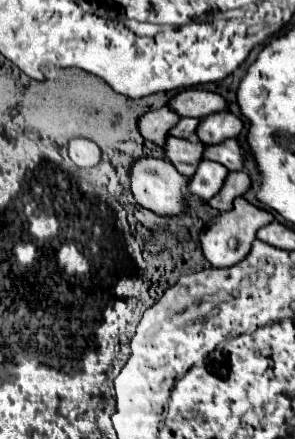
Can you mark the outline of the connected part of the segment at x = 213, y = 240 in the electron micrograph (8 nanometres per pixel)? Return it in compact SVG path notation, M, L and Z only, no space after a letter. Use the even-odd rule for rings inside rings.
M236 198L234 200L234 208L230 212L218 214L208 228L200 234L200 244L202 244L202 252L206 256L206 260L216 266L216 268L224 268L224 266L232 266L238 264L240 260L244 260L248 256L248 252L252 250L252 242L256 238L256 232L260 226L266 226L274 220L274 216L264 210L258 208L254 204L250 204L246 198Z

